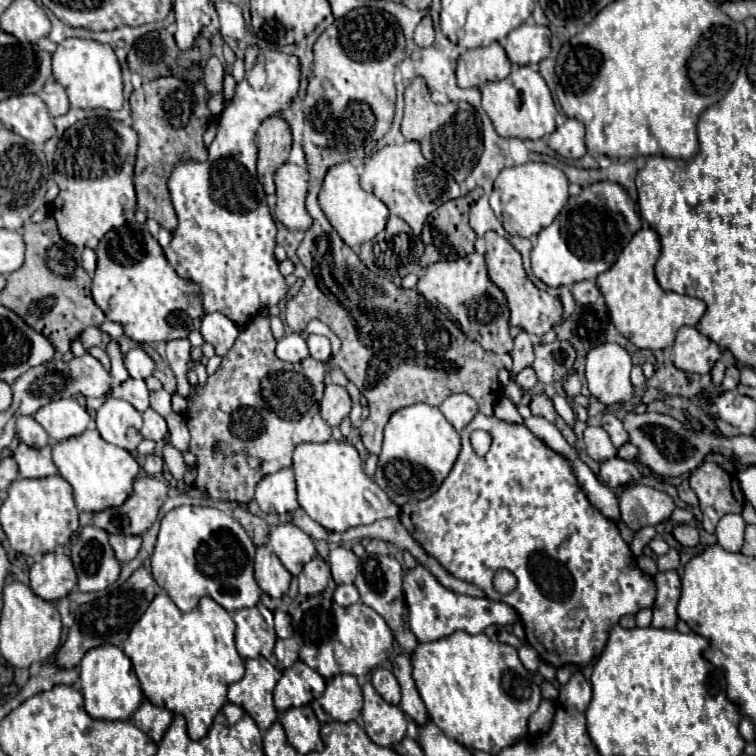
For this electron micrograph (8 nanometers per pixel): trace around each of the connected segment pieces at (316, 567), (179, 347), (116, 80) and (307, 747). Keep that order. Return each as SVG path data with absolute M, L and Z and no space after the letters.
M316 555L312 561L308 561L298 575L298 585L300 585L300 595L320 595L330 579L330 565Z
M188 339L168 341L166 343L166 359L168 359L170 369L176 375L176 381L178 381L176 393L182 395L184 399L188 399L190 397L188 395L190 393L190 383L188 383L186 371L188 371L188 361L190 361L190 341Z
M64 39L58 49L52 55L52 71L54 71L54 79L64 85L71 107L78 109L108 109L108 111L118 111L124 103L124 86L122 73L120 73L120 65L116 59L116 53L110 45L106 43L98 43L98 41L90 41L90 39Z
M310 705L298 707L298 709L288 709L280 715L280 723L284 725L286 737L290 745L302 753L308 755L312 751L324 749L324 743L320 739L320 721L312 713Z

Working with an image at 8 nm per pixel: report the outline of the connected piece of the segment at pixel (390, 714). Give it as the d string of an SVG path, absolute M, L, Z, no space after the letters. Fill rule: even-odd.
M370 683L362 685L362 719L368 737L382 747L396 747L406 737L408 719L400 707L386 703Z

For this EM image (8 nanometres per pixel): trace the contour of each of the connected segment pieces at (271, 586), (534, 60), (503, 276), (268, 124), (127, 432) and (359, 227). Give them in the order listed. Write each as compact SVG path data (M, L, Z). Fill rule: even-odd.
M266 545L256 549L254 559L254 573L260 589L274 599L279 599L288 593L288 585L292 581L292 575L288 569L280 563L276 553L272 553Z
M524 23L506 37L504 49L516 65L538 65L550 55L550 29Z
M488 231L484 235L484 239L486 239L486 267L488 267L488 277L506 295L506 301L508 301L508 307L510 307L510 325L518 325L526 333L536 335L536 337L542 337L554 325L560 323L560 319L562 319L562 303L556 297L548 295L546 291L540 291L526 277L526 271L522 267L520 253L504 237L500 237L494 231Z
M268 117L258 133L258 177L264 185L266 195L274 195L274 175L276 171L288 161L290 145L292 145L292 133L290 125L280 117Z
M108 397L96 413L96 429L104 441L134 451L142 441L142 415L128 401Z
M338 163L332 169L328 169L322 189L318 193L318 201L326 219L332 223L332 227L338 231L338 235L348 247L356 247L364 241L370 241L386 227L388 207L374 193L366 193L360 187L358 171L352 163Z

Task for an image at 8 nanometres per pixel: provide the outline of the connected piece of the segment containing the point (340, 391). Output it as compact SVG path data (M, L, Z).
M326 385L324 389L324 397L320 401L320 413L322 413L322 419L328 423L328 425L340 425L344 417L348 417L352 409L352 401L350 401L350 395L344 387L340 385Z

